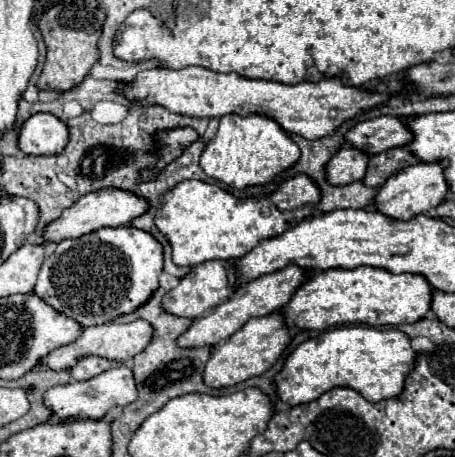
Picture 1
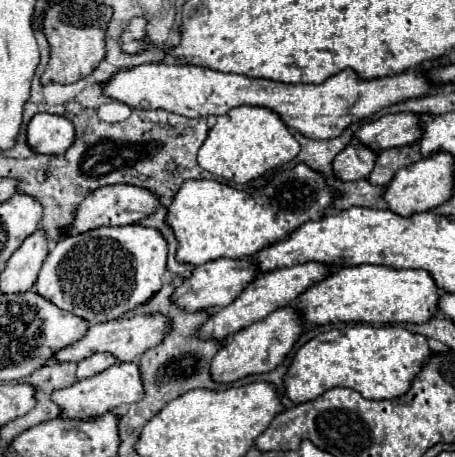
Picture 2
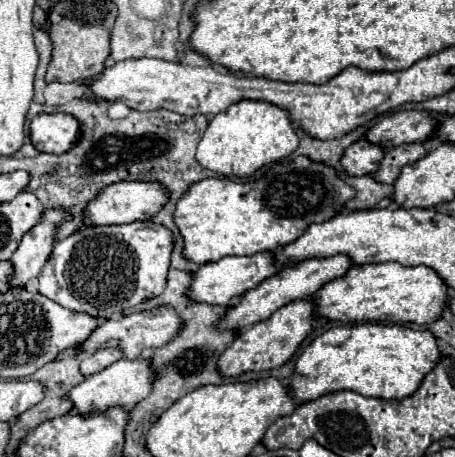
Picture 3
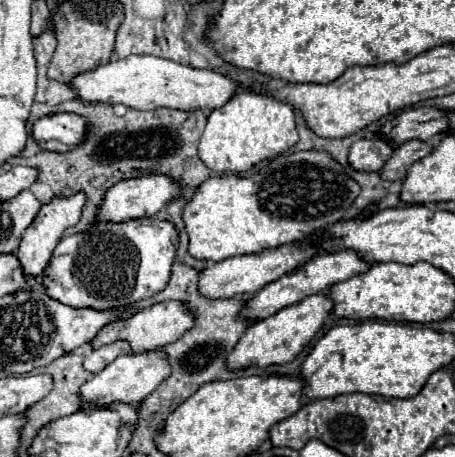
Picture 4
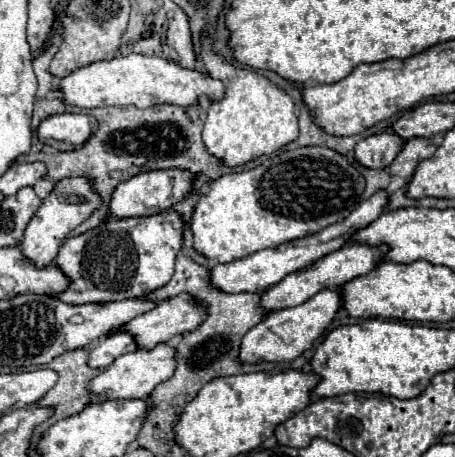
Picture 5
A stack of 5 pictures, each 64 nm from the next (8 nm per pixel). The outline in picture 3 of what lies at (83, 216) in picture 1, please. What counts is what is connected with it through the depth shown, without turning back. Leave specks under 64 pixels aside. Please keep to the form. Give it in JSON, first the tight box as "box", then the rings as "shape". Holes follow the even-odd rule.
{"box":[84,180,170,224],"shape":[[[124,180],[110,184],[88,204],[88,216],[84,216],[84,224],[130,224],[136,220],[150,220],[156,216],[162,206],[168,202],[170,192],[162,182],[138,182],[138,180]]]}

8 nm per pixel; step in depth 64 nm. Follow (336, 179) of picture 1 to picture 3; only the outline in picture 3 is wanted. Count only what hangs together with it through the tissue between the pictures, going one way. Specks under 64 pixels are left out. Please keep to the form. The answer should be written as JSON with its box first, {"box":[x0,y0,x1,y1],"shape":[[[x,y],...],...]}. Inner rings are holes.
{"box":[342,140,384,176],"shape":[[[358,140],[346,148],[342,166],[352,176],[366,176],[378,170],[384,158],[384,148],[368,140]]]}

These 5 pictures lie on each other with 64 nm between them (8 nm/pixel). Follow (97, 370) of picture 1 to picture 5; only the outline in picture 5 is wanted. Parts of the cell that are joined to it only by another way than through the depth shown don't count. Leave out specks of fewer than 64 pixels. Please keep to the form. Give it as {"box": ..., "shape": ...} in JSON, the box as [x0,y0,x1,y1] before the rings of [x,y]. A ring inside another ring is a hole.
{"box":[88,330,138,368],"shape":[[[122,330],[122,332],[112,332],[106,338],[102,338],[98,342],[98,346],[94,346],[90,350],[90,358],[88,358],[88,366],[92,368],[106,368],[110,366],[118,356],[126,354],[126,352],[134,352],[138,350],[136,340],[130,332]]]}

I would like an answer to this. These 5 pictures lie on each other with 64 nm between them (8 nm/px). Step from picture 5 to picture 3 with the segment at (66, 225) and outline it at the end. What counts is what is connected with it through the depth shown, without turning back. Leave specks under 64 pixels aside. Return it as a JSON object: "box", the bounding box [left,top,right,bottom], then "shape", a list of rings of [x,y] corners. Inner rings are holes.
{"box":[12,208,70,288],"shape":[[[46,208],[38,220],[38,224],[28,230],[18,246],[18,250],[12,254],[14,264],[14,276],[12,276],[12,288],[24,286],[30,278],[36,278],[46,264],[46,260],[52,254],[54,248],[54,236],[62,222],[70,220],[70,212],[66,208]]]}

